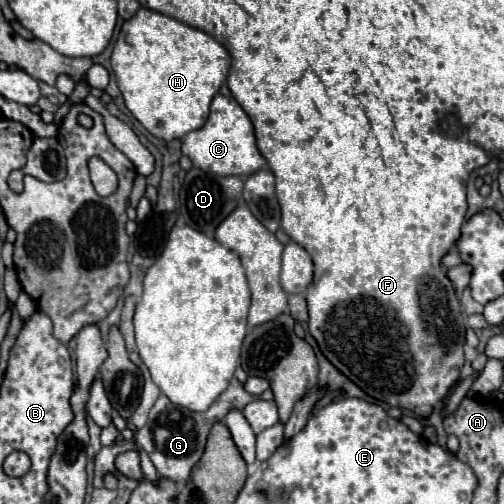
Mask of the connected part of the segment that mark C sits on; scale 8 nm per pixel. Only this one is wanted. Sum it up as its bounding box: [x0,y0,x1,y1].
[182,95,266,175]

